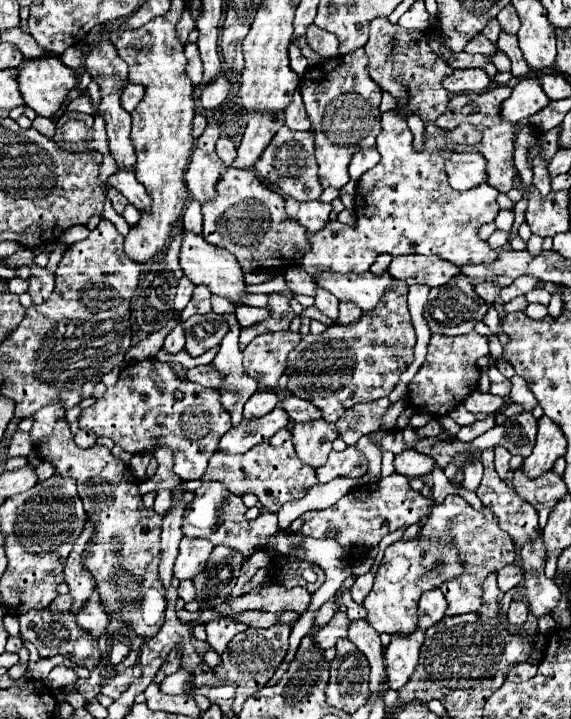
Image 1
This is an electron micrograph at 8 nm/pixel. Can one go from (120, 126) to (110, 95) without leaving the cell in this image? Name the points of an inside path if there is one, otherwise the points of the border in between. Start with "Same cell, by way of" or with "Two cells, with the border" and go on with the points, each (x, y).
Same cell, by way of (114, 111)

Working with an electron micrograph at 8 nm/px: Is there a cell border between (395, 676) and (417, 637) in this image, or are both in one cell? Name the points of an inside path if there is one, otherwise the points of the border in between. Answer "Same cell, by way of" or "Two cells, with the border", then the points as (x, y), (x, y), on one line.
Same cell, by way of (409, 665), (416, 637)

